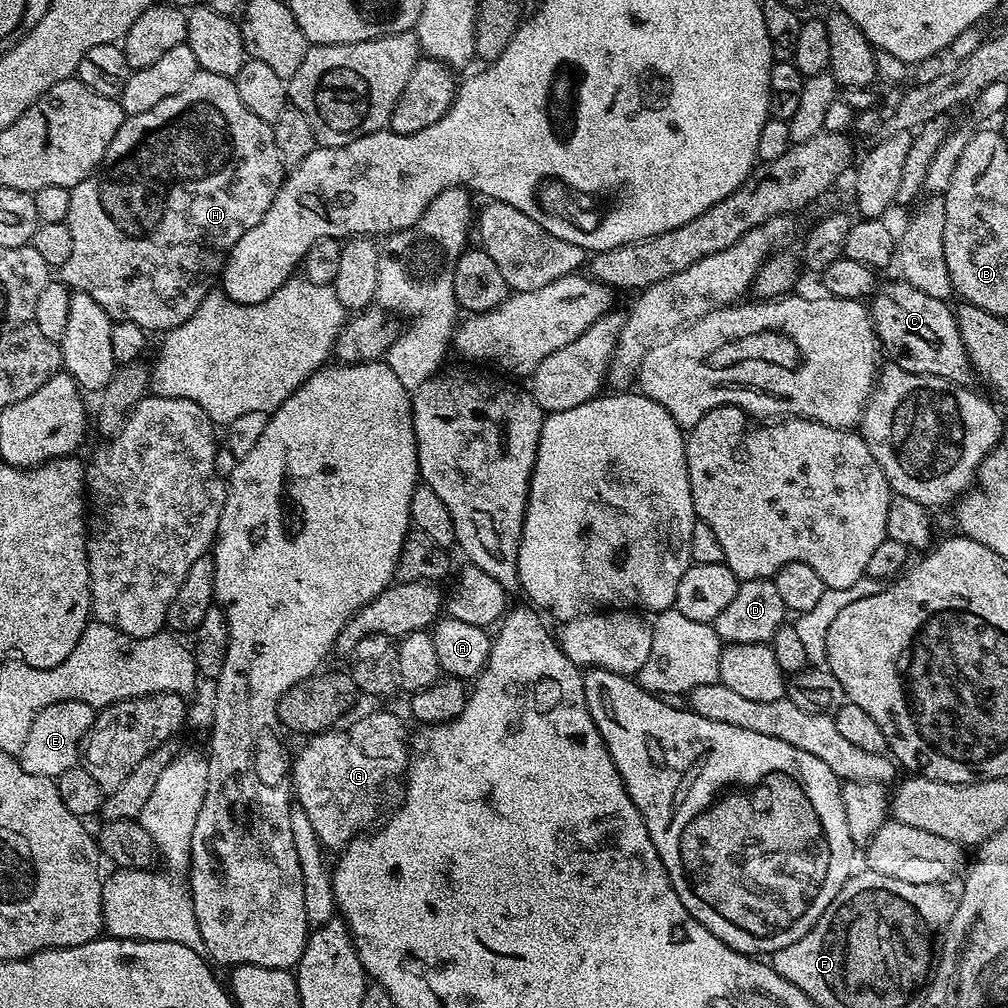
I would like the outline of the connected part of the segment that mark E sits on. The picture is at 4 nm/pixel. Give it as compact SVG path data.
M81 700L48 704L38 718L34 718L34 726L30 726L30 734L26 734L26 746L22 746L18 753L22 770L26 770L26 774L55 778L62 774L62 770L77 767L82 756L82 745L96 720L96 713L97 709Z

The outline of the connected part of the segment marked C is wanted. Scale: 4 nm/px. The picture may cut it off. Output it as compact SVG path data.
M896 278L893 284L882 284L871 293L870 315L887 359L910 374L937 376L951 380L953 384L964 384L973 379L968 351L958 334L953 305L948 300L930 298L930 294L914 290L914 286L907 284L903 278Z

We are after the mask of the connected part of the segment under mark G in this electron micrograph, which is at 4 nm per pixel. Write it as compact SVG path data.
M372 712L369 716L364 716L361 720L356 720L349 726L348 732L340 732L341 730L329 730L327 732L317 732L311 737L309 744L304 744L300 748L300 753L295 753L294 759L290 764L290 775L292 778L292 790L294 793L295 803L298 805L299 811L306 814L306 818L310 818L310 822L314 826L314 834L318 834L321 845L325 849L343 850L351 840L356 839L369 827L368 823L376 816L376 811L380 808L380 795L384 792L384 784L391 782L395 776L403 777L410 763L410 732L404 729L404 724L392 712Z

